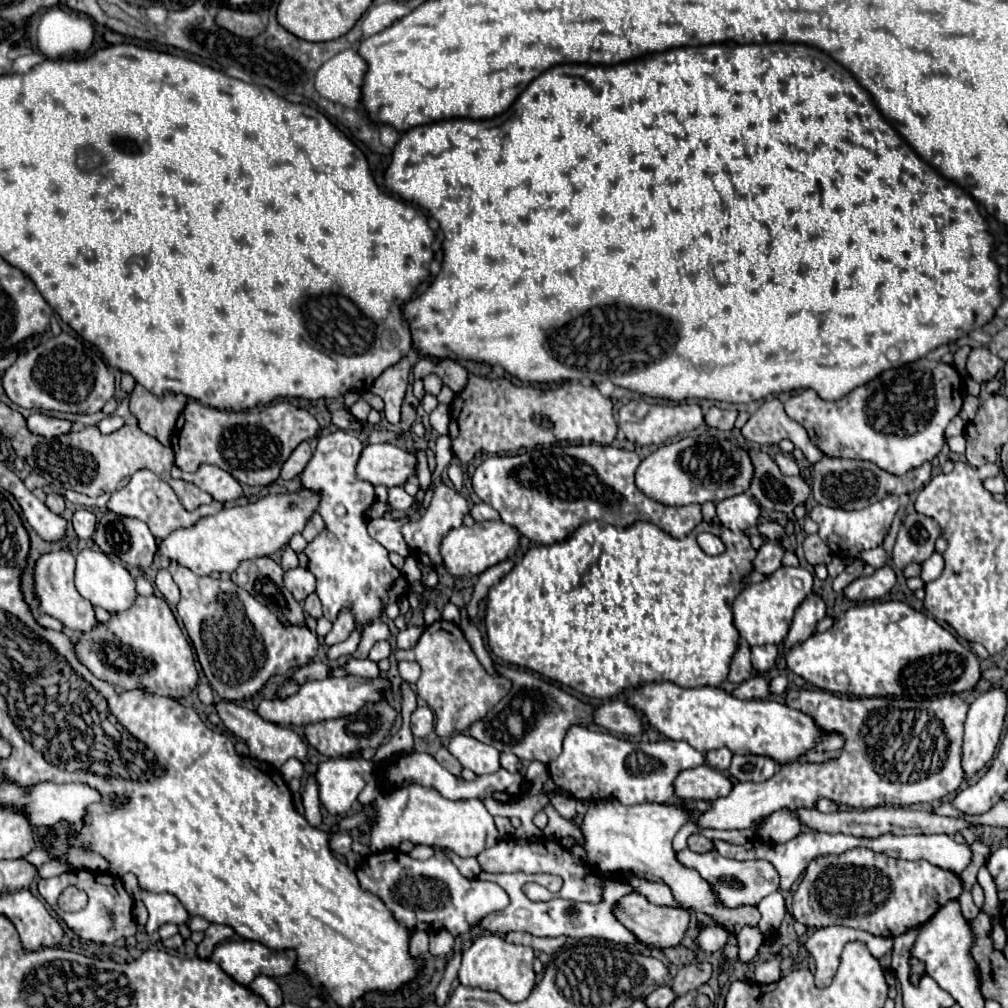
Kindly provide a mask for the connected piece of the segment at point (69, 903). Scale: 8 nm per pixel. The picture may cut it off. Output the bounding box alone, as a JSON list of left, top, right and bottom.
[59,886,87,912]

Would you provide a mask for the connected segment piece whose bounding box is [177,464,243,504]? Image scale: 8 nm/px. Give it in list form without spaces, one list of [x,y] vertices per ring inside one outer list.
[[[203,464],[203,468],[199,468],[195,474],[181,472],[177,478],[195,484],[197,488],[209,492],[217,502],[223,502],[223,504],[243,496],[241,484],[229,472],[223,472],[221,468],[215,468],[209,464]]]

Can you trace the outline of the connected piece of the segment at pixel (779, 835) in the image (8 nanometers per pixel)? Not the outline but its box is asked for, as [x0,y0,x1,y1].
[753,808,801,844]

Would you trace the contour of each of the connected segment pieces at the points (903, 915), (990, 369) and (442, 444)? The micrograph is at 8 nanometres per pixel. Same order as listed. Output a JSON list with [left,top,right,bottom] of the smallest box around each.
[[791,848,961,938],[967,346,1003,382],[432,435,454,481]]

